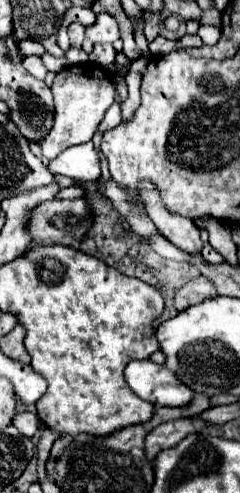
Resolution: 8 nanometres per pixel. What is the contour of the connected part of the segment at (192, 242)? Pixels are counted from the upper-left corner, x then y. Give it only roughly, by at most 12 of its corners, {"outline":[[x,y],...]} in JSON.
{"outline":[[138,189],[160,235],[186,255],[200,255],[204,243],[194,221],[172,215],[158,189]]}

